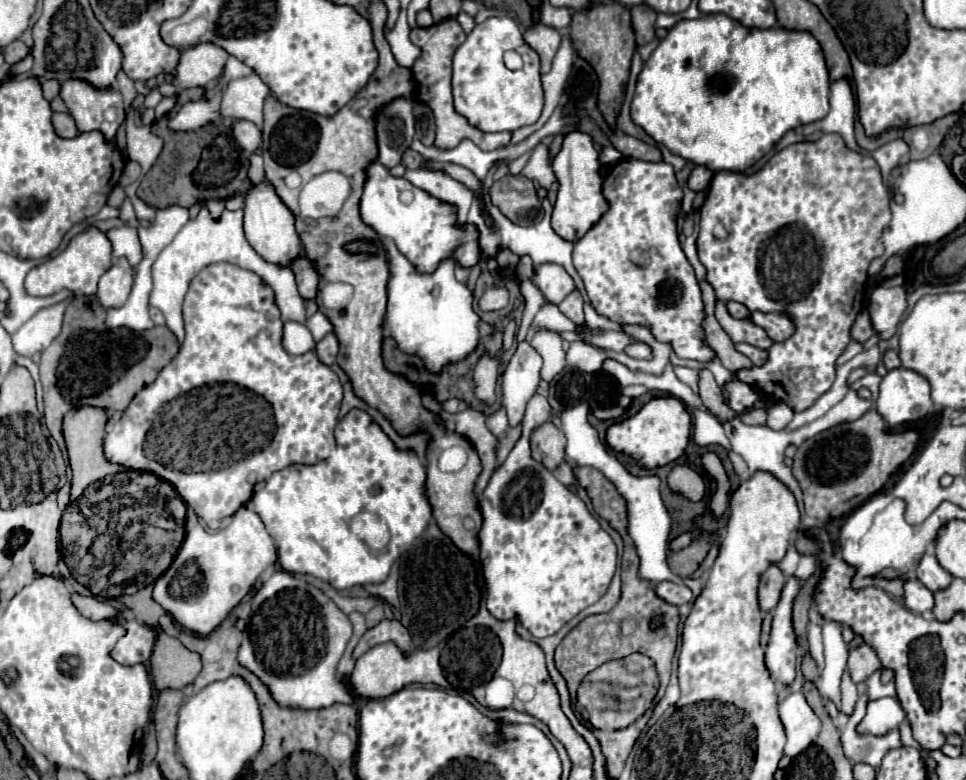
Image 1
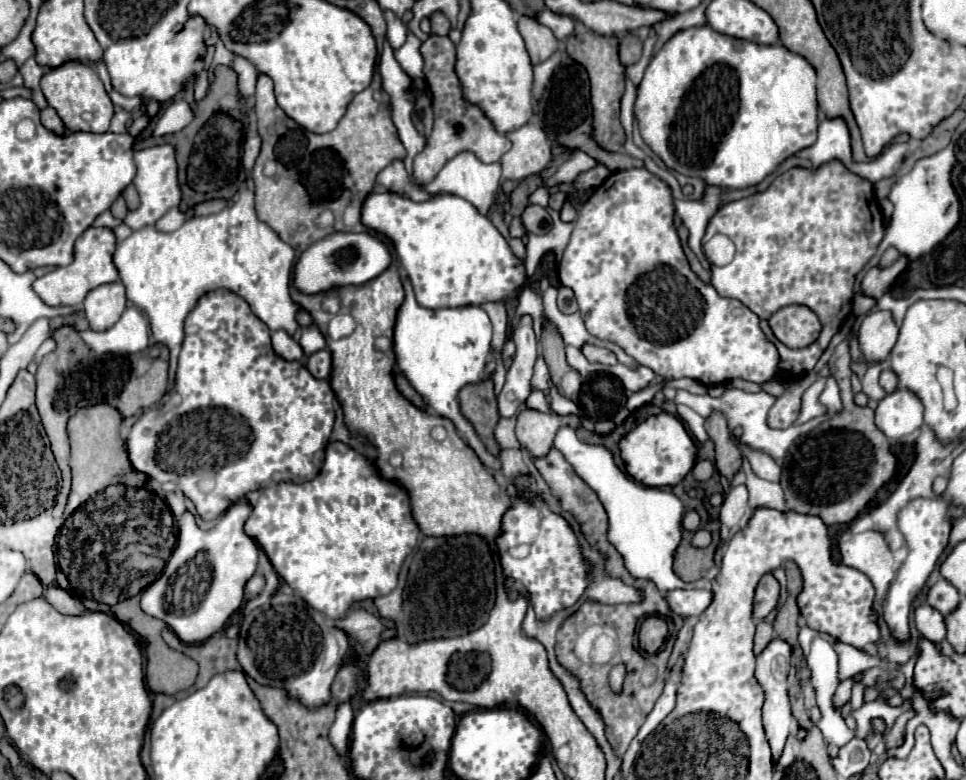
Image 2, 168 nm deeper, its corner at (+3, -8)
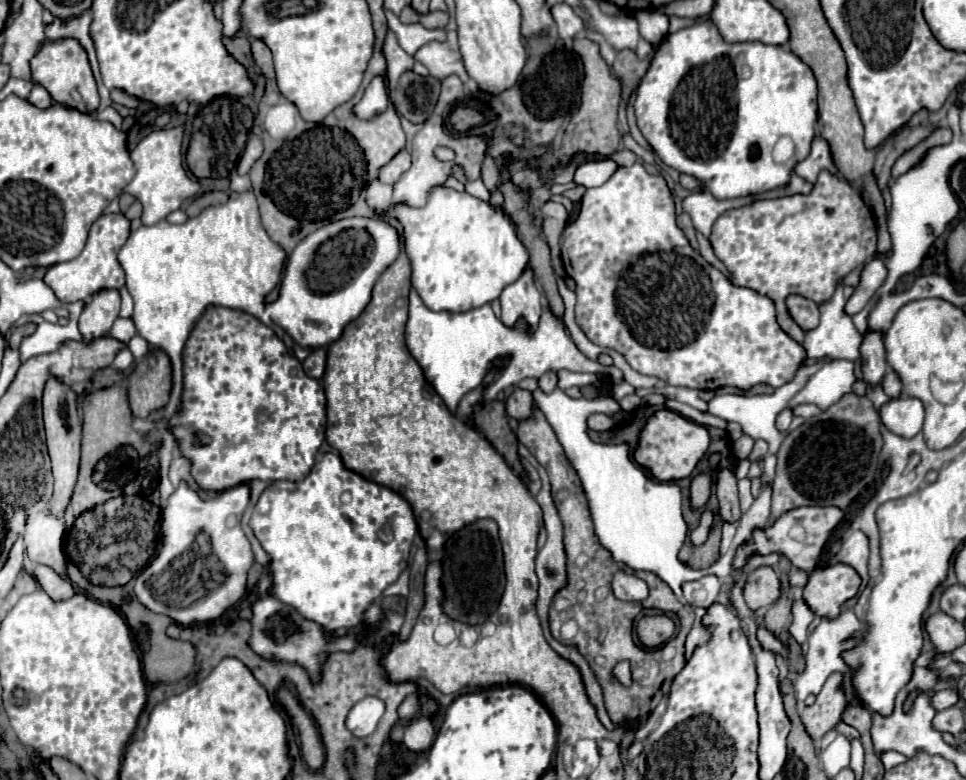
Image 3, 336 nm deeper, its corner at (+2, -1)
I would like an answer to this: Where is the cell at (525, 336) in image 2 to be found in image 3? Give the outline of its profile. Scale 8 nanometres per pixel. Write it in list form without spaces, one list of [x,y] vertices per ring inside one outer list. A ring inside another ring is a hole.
[[[530,266],[524,268],[522,276],[504,288],[500,294],[502,304],[502,316],[500,320],[506,326],[514,326],[518,318],[526,318],[530,328],[534,330],[538,324],[538,318],[542,314],[542,292],[536,284],[534,270]]]

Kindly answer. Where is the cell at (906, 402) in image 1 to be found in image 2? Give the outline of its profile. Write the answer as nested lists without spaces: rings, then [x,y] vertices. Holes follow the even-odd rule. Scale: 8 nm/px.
[[[895,389],[875,409],[877,427],[891,439],[913,433],[923,425],[923,403],[909,389]]]

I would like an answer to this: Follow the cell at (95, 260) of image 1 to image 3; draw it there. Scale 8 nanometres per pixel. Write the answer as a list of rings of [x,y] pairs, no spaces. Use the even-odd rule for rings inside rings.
[[[104,214],[100,216],[88,234],[88,242],[80,256],[74,260],[54,264],[48,268],[44,282],[54,290],[60,302],[78,302],[88,300],[100,290],[120,290],[124,286],[124,270],[118,264],[118,250],[126,244],[130,236],[130,220],[124,214]]]

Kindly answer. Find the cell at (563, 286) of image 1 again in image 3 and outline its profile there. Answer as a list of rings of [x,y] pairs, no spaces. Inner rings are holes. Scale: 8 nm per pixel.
[[[634,164],[630,168],[618,168],[608,182],[604,182],[598,188],[588,188],[578,216],[568,224],[568,228],[562,234],[562,262],[570,278],[576,282],[576,322],[582,328],[582,332],[598,346],[612,348],[620,352],[628,364],[638,370],[640,374],[656,376],[670,386],[684,386],[684,388],[696,388],[696,390],[716,390],[722,386],[732,386],[740,390],[750,390],[756,384],[768,384],[768,386],[782,386],[790,382],[796,374],[796,370],[806,360],[806,350],[802,344],[792,340],[776,322],[776,308],[774,302],[768,296],[762,296],[754,292],[752,288],[742,288],[732,284],[720,270],[716,270],[712,264],[708,264],[686,240],[684,232],[676,226],[676,214],[674,214],[674,198],[672,192],[664,180],[662,174],[648,174],[642,164]]]

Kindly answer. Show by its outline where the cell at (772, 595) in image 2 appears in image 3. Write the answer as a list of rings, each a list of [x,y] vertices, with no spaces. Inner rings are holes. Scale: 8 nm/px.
[[[760,566],[746,578],[744,600],[750,610],[770,606],[780,596],[780,580],[770,566]]]

